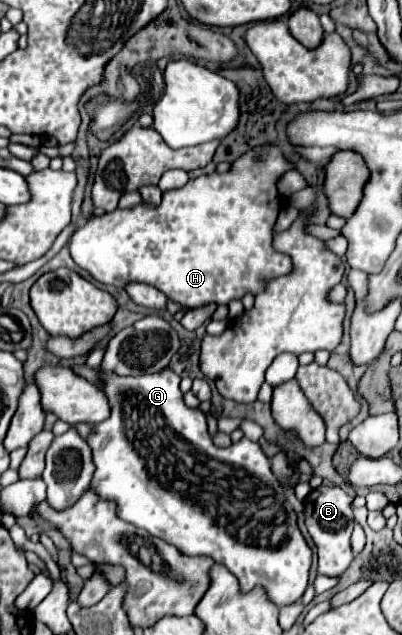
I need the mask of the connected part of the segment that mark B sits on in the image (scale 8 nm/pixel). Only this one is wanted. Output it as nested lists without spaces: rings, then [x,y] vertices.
[[[320,486],[312,490],[304,500],[306,528],[318,548],[318,574],[340,576],[354,558],[350,548],[350,534],[354,528],[354,516],[352,516],[350,504],[352,504],[352,498],[338,486]]]

